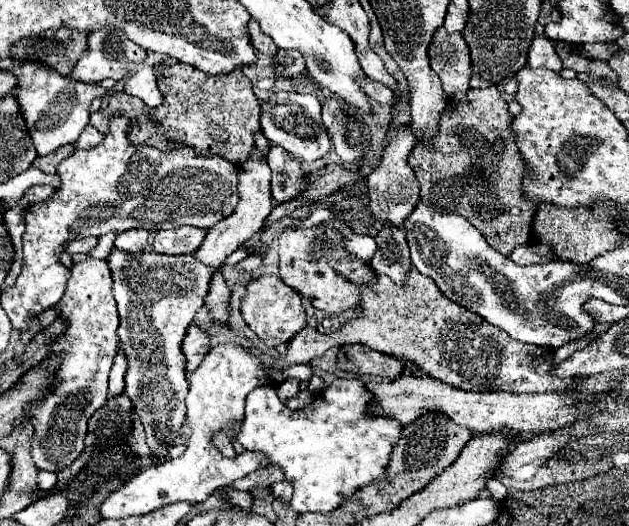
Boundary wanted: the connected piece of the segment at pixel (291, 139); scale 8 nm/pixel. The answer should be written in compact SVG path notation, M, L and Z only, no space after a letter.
M279 92L261 106L261 130L267 140L285 148L301 162L315 162L331 152L331 140L321 120L321 104L315 94Z

